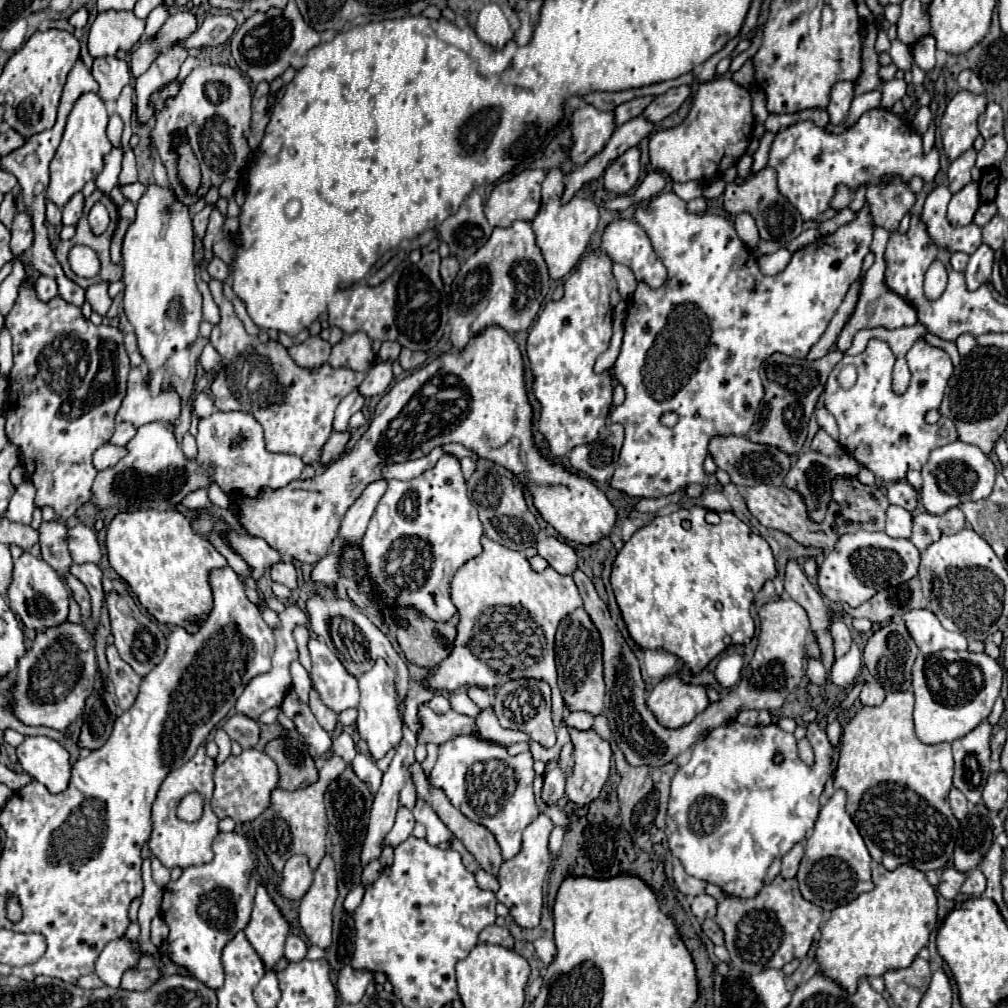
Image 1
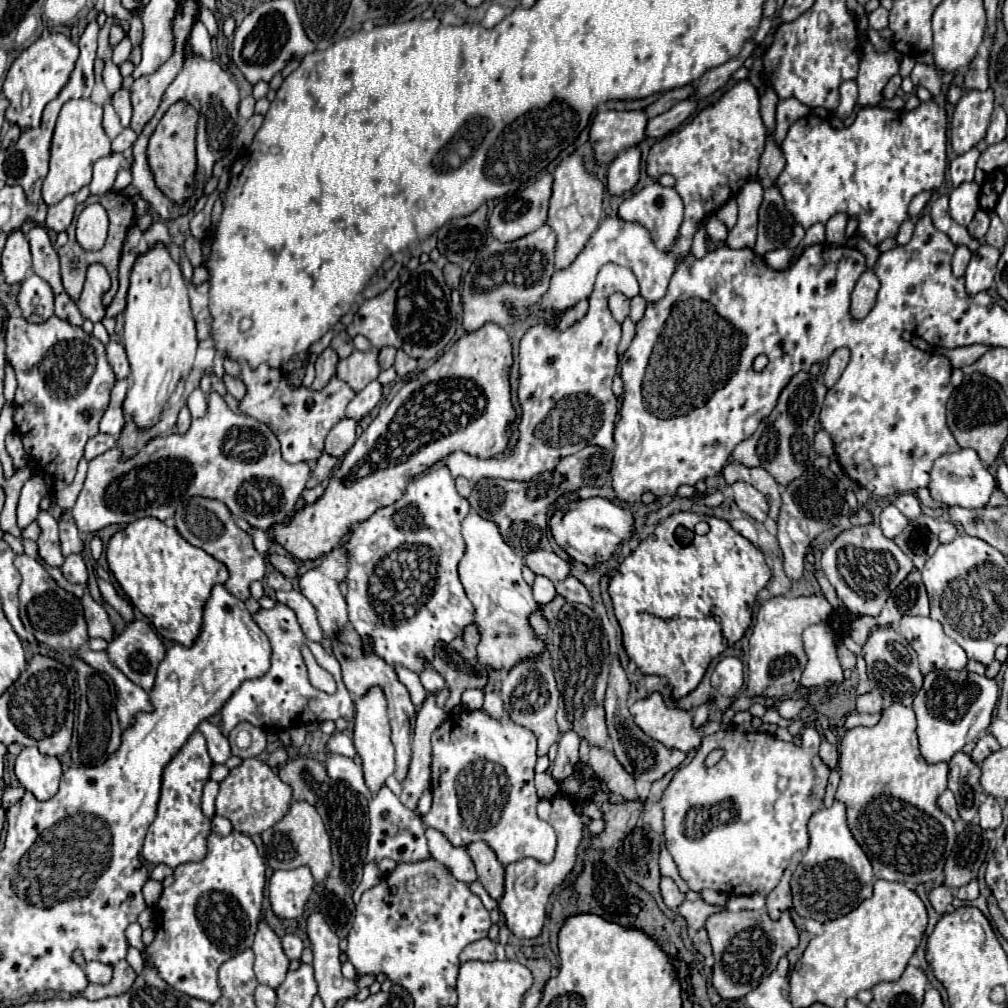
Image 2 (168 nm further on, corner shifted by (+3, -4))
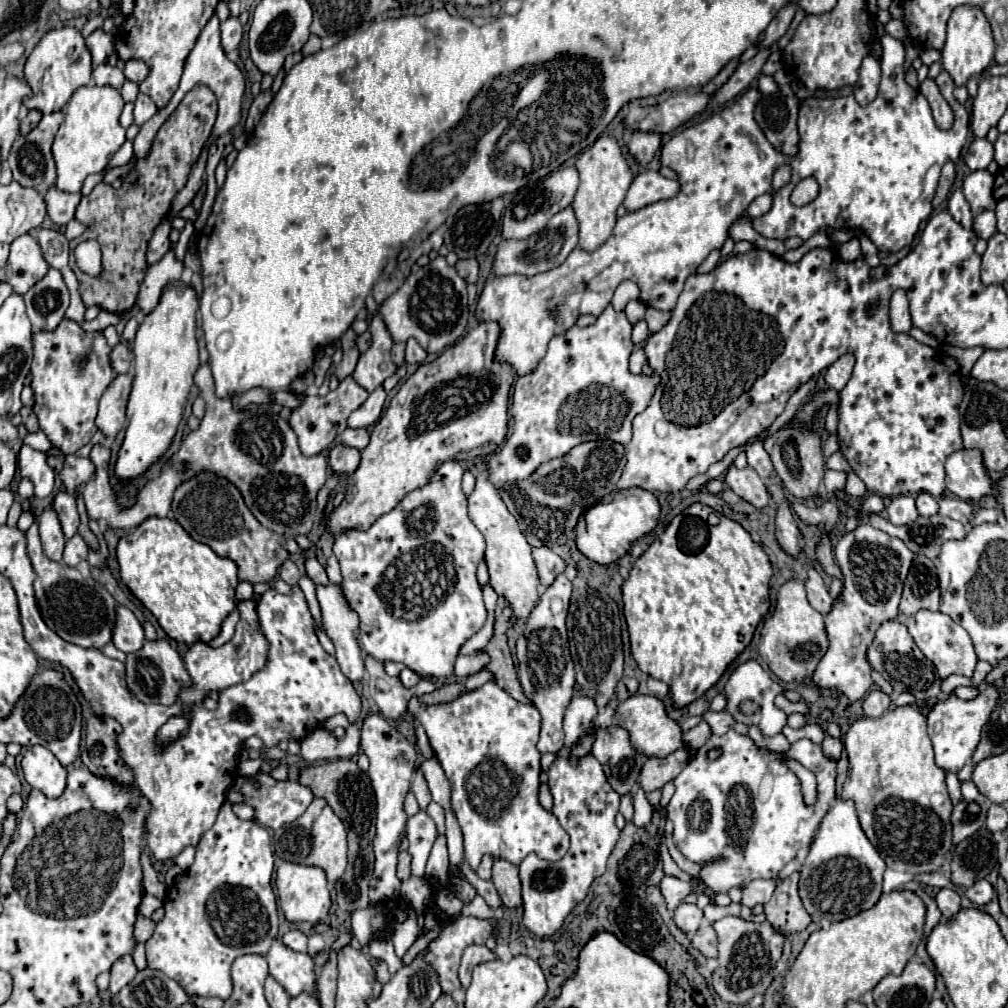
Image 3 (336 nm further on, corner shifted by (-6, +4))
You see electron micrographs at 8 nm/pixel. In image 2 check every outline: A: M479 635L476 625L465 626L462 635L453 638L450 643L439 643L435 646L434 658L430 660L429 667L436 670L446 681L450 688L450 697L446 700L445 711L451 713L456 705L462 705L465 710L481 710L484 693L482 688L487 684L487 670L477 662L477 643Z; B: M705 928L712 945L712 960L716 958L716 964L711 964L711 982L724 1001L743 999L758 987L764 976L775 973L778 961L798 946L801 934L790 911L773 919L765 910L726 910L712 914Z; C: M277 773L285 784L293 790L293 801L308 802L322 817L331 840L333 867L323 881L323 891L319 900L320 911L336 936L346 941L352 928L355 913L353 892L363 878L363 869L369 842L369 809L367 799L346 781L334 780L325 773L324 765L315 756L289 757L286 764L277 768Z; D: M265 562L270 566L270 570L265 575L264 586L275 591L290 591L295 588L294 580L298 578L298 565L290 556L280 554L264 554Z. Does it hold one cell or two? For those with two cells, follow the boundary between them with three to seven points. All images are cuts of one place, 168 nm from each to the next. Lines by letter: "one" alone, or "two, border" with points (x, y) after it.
A: two, border (481, 689), (468, 688), (460, 696), (461, 704)
B: one
C: one
D: two, border (270, 568), (277, 569), (292, 581)

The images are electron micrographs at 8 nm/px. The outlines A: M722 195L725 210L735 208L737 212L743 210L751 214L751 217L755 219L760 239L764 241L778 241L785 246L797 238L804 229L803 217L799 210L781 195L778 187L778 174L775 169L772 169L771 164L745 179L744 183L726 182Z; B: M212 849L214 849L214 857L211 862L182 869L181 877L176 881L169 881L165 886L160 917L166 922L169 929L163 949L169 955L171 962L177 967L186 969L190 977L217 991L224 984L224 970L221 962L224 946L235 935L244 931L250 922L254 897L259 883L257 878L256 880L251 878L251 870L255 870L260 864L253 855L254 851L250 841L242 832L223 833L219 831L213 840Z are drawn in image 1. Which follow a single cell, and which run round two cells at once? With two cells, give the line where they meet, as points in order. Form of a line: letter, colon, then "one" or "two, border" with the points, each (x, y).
A: one
B: one

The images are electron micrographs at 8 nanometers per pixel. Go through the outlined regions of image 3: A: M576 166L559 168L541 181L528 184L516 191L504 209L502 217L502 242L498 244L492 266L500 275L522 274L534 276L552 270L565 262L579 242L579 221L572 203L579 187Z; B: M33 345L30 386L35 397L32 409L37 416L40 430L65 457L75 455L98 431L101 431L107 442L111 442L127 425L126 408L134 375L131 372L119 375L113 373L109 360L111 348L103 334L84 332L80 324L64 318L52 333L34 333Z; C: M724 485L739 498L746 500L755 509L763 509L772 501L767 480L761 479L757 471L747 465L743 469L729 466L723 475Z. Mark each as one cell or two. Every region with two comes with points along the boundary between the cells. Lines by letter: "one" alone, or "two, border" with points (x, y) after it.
A: two, border (571, 205), (563, 207), (539, 231), (526, 239), (503, 239)
B: two, border (116, 375), (98, 399), (95, 418), (95, 425), (98, 430)
C: one

